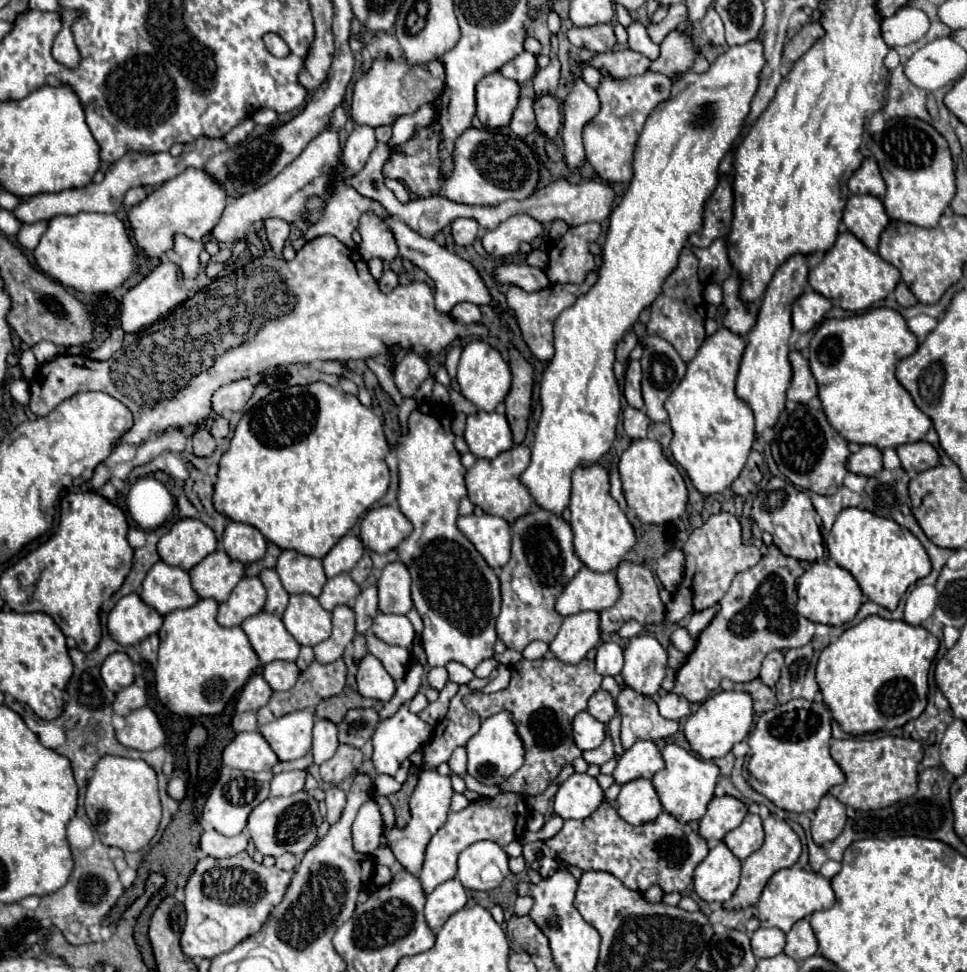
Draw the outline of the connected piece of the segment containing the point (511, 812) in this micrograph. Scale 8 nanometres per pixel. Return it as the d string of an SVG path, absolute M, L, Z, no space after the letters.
M498 793L494 797L480 797L478 801L468 803L466 809L458 813L452 811L446 823L436 831L436 835L428 843L424 867L418 875L424 891L432 893L440 883L456 877L456 871L458 871L456 859L468 845L488 839L498 843L500 847L506 847L510 841L520 839L526 831L526 821L530 813L532 813L532 807L528 803L528 795L522 795L522 793Z

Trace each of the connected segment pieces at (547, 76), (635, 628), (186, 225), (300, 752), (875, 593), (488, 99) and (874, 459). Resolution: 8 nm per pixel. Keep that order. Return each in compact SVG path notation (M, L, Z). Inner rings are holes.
M552 59L548 63L548 67L536 71L532 81L534 81L534 91L536 93L550 93L550 95L554 95L558 85L560 85L558 83L560 81L560 61Z
M626 621L626 623L622 625L622 629L618 631L618 635L624 637L624 639L630 639L630 637L640 635L642 631L644 631L644 625L642 625L642 623L638 623L638 621Z
M186 169L152 191L140 205L132 207L128 211L128 223L138 249L144 251L144 257L154 259L172 249L178 233L184 233L188 239L202 241L220 219L226 201L228 197L224 197L224 189L220 189L212 177L208 177L202 169Z
M304 709L300 713L288 713L288 717L280 717L272 723L268 723L268 725L262 725L260 733L264 733L264 739L272 745L272 749L278 755L280 761L292 761L292 759L304 757L310 751L310 747L312 747L312 727L314 727L312 713L308 713L308 709Z
M846 507L836 517L836 523L826 539L830 559L852 573L862 593L880 607L894 611L900 597L910 585L930 573L930 559L922 543L896 521L874 515L860 507Z
M500 71L496 73L490 73L486 77L482 77L476 85L476 115L480 119L480 123L484 127L504 127L510 123L510 117L512 117L512 111L516 109L518 105L518 99L520 99L520 85L512 79L506 79Z
M862 445L858 453L852 453L848 459L848 469L856 475L872 477L882 471L882 453L878 447Z

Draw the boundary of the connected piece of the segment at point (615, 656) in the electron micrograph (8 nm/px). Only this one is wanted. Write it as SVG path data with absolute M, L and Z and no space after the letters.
M614 641L602 643L598 647L596 655L596 671L600 675L618 675L622 671L624 657L622 657L622 647Z

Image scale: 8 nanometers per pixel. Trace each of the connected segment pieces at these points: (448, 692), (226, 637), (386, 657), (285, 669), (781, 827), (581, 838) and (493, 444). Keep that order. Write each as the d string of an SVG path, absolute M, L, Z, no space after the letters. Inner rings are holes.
M448 681L448 685L444 687L444 691L440 691L440 697L438 697L434 703L430 703L430 705L419 713L418 716L431 727L435 727L440 719L444 719L444 717L446 717L448 703L450 703L450 699L456 695L458 687L460 687L458 683Z
M200 599L188 609L168 613L164 617L164 625L158 631L160 645L156 665L156 693L158 699L176 715L218 715L260 665L260 659L242 627L226 629L218 625L216 613L216 599Z
M374 633L368 635L368 651L382 661L386 671L392 675L392 679L398 683L404 679L408 665L410 665L410 651L406 647L394 647L384 641L380 641Z
M272 661L262 667L262 675L274 691L288 691L296 683L300 669L292 661Z
M772 817L764 819L764 831L766 831L766 839L764 839L764 845L752 853L746 861L742 861L742 877L740 877L740 885L736 889L736 893L726 901L722 903L724 909L730 909L730 911L738 911L738 909L746 909L746 907L754 907L760 899L760 893L764 889L764 885L768 883L768 879L778 871L778 869L784 869L784 867L792 867L798 857L800 857L800 851L802 851L802 843L798 839L798 835L792 831L792 827L786 823L786 821L776 821Z
M602 803L586 819L566 819L564 827L552 839L542 843L542 855L578 867L582 873L612 873L628 889L638 893L644 893L652 885L660 885L664 893L684 893L696 865L708 855L708 845L690 829L690 825L680 825L668 813L660 813L658 819L634 827L618 815L616 807Z
M478 411L476 415L470 415L464 439L472 455L484 459L494 459L514 445L506 415L498 415L496 411Z

